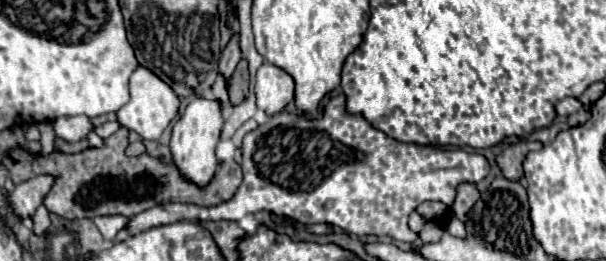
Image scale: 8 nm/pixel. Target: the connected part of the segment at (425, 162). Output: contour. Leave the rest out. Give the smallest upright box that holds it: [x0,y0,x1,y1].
[112,94,490,242]

